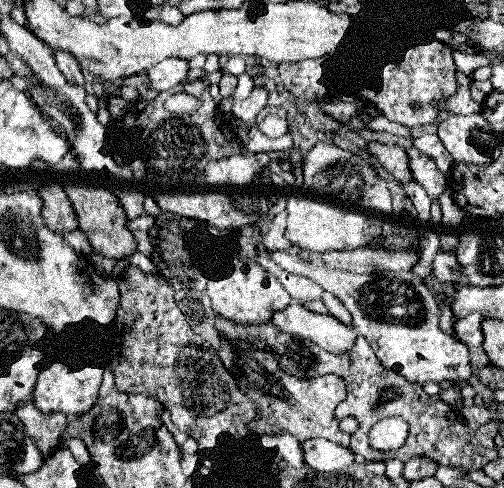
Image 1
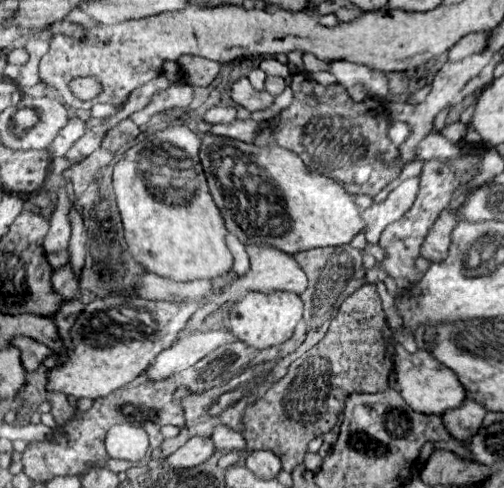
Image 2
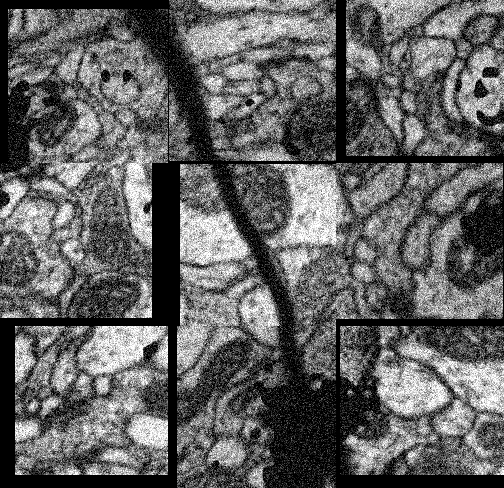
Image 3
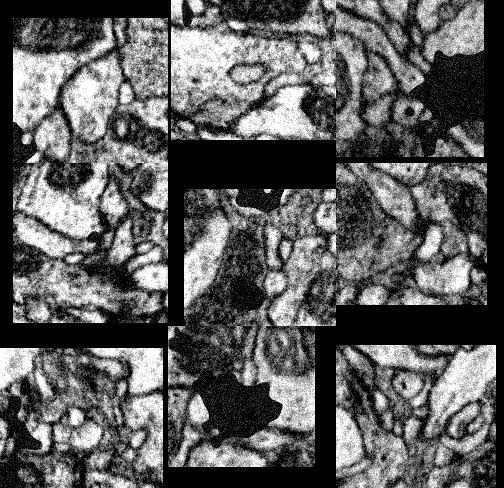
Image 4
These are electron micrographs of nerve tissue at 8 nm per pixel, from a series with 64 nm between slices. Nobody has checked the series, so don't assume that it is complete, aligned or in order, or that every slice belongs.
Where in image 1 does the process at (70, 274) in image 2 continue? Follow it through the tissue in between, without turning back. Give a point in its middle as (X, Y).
(444, 267)

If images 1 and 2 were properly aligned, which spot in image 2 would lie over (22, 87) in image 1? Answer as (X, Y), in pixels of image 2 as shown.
(502, 70)

